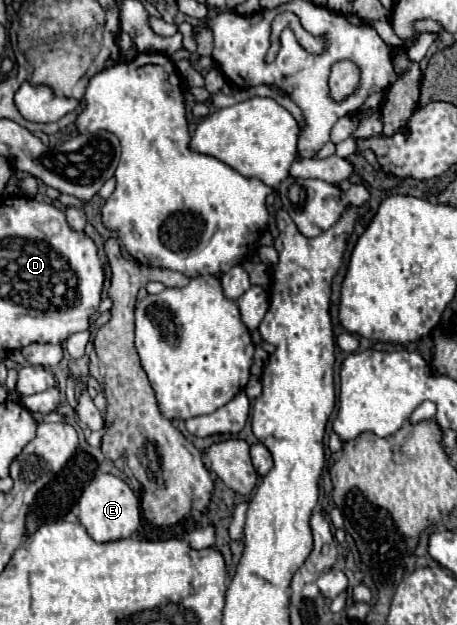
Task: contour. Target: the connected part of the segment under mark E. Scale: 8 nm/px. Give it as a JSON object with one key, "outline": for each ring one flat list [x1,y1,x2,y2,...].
{"outline":[[100,473,98,477,94,477,86,489,80,495,78,501,78,519,84,525,84,529,88,531,88,535,98,541,116,541,116,539,126,539,132,533,138,531,142,517,140,517,140,501,134,495,134,491,116,475,112,473]]}

